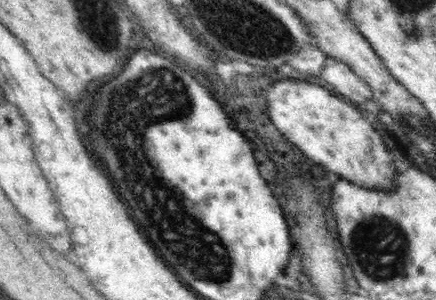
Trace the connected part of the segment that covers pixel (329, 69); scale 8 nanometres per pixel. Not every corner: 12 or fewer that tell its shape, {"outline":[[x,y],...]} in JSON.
{"outline":[[326,56],[320,77],[354,103],[372,89],[346,63]]}

